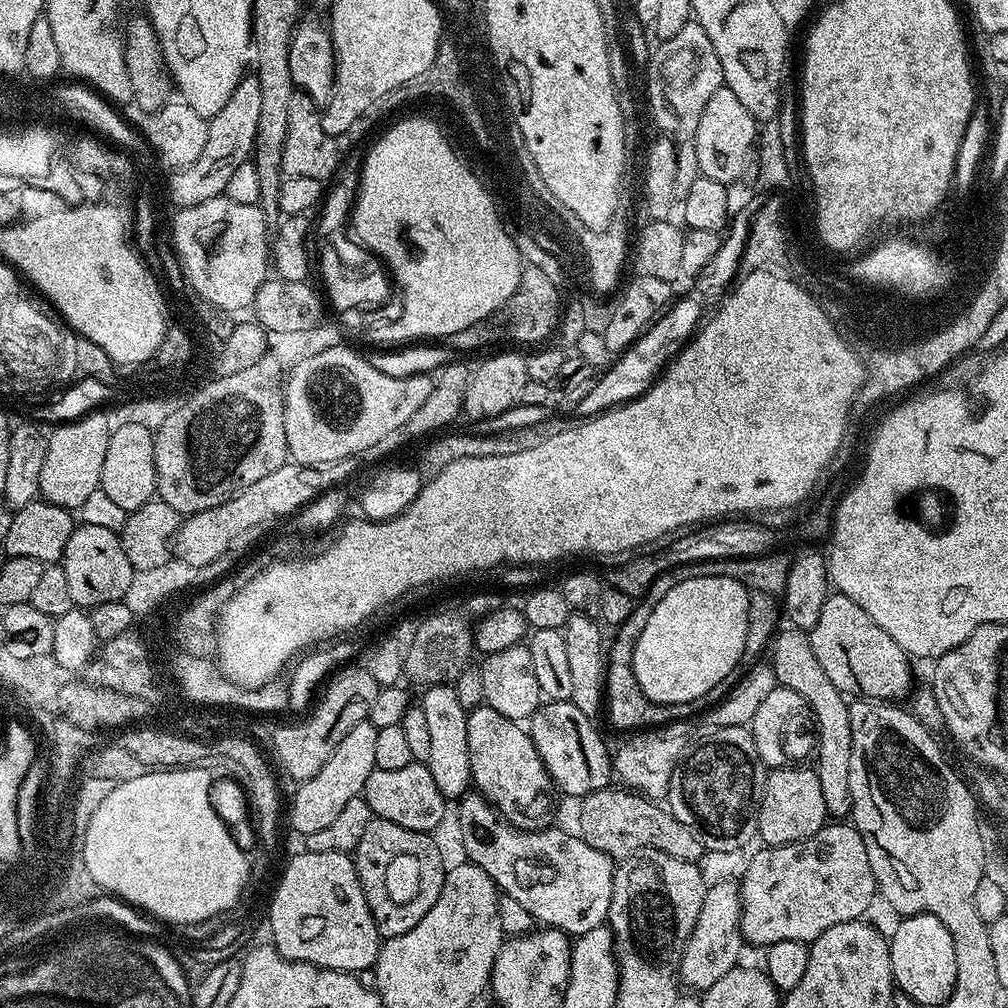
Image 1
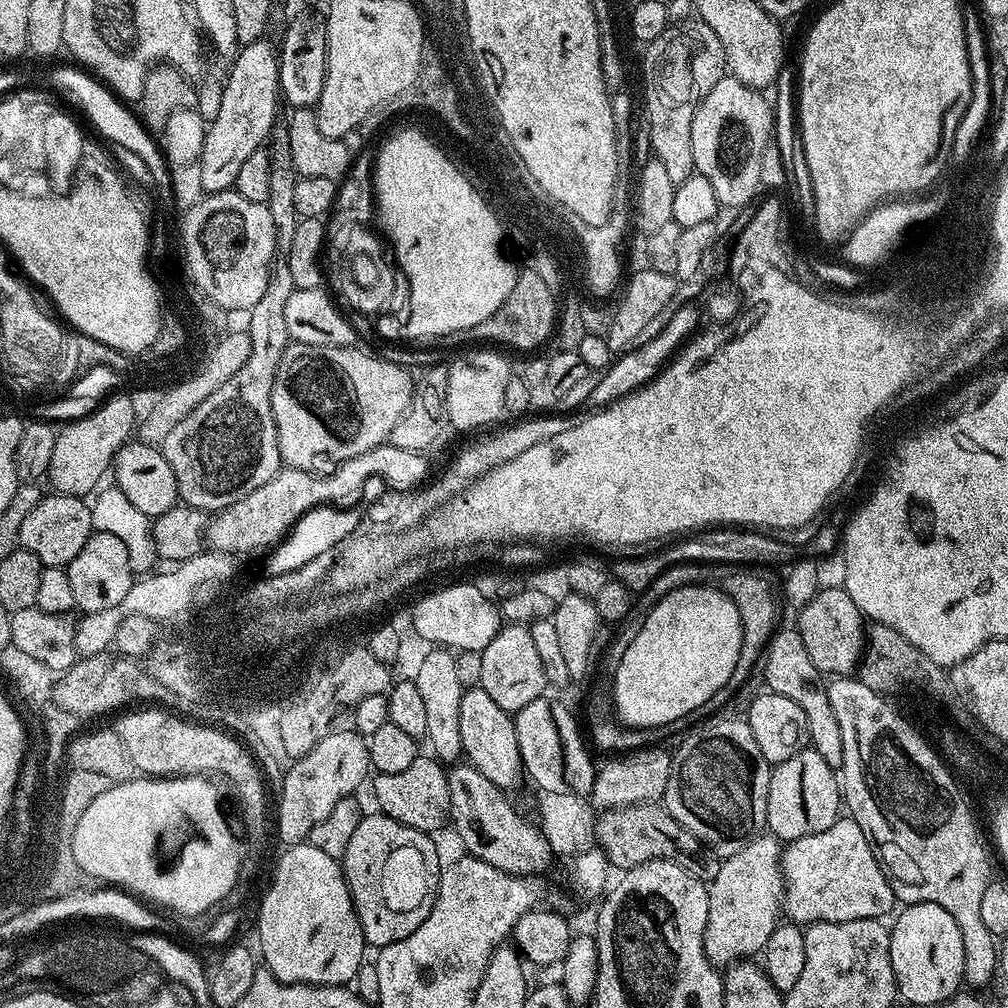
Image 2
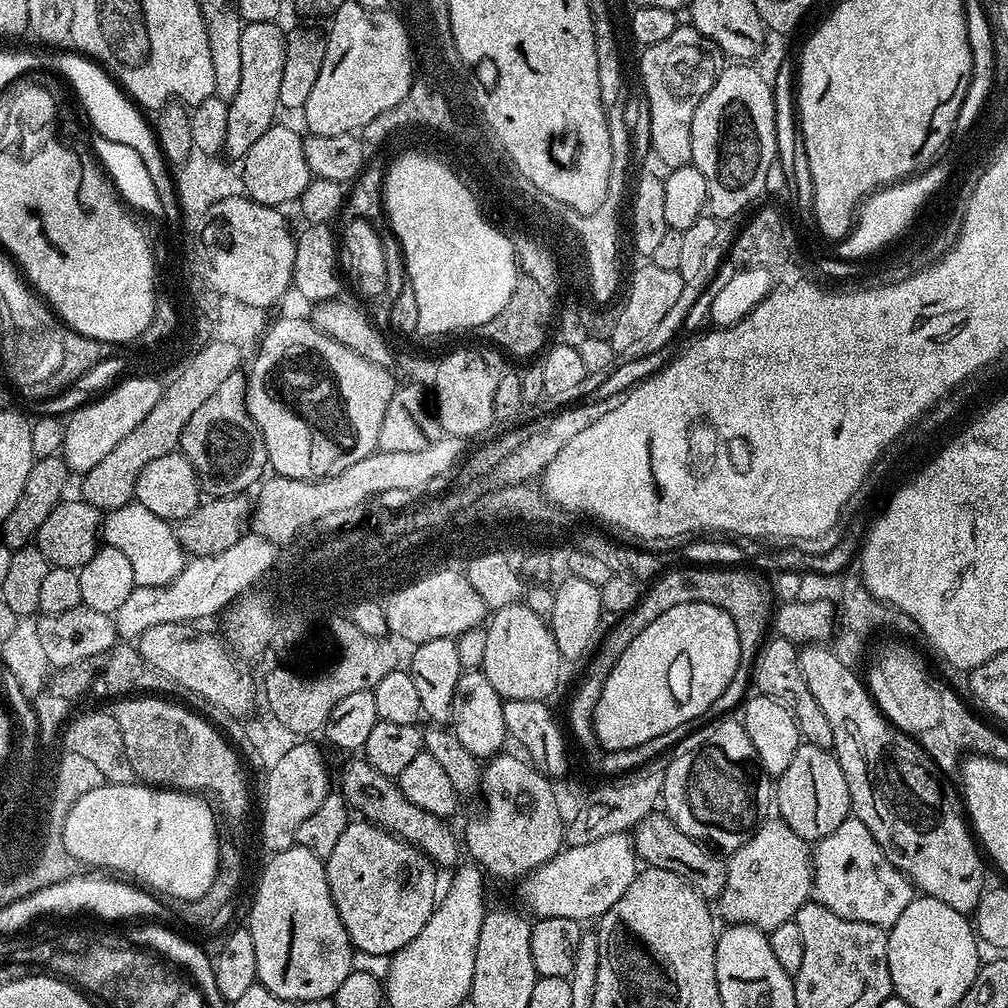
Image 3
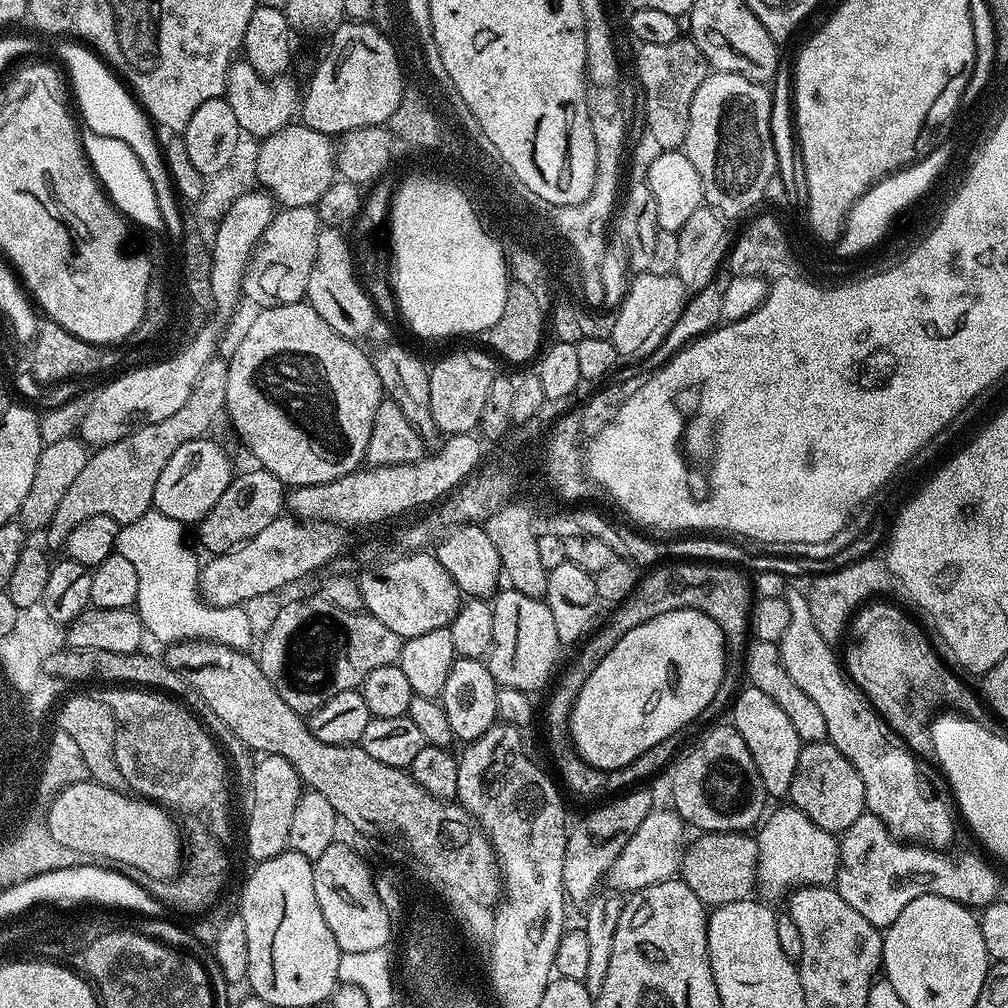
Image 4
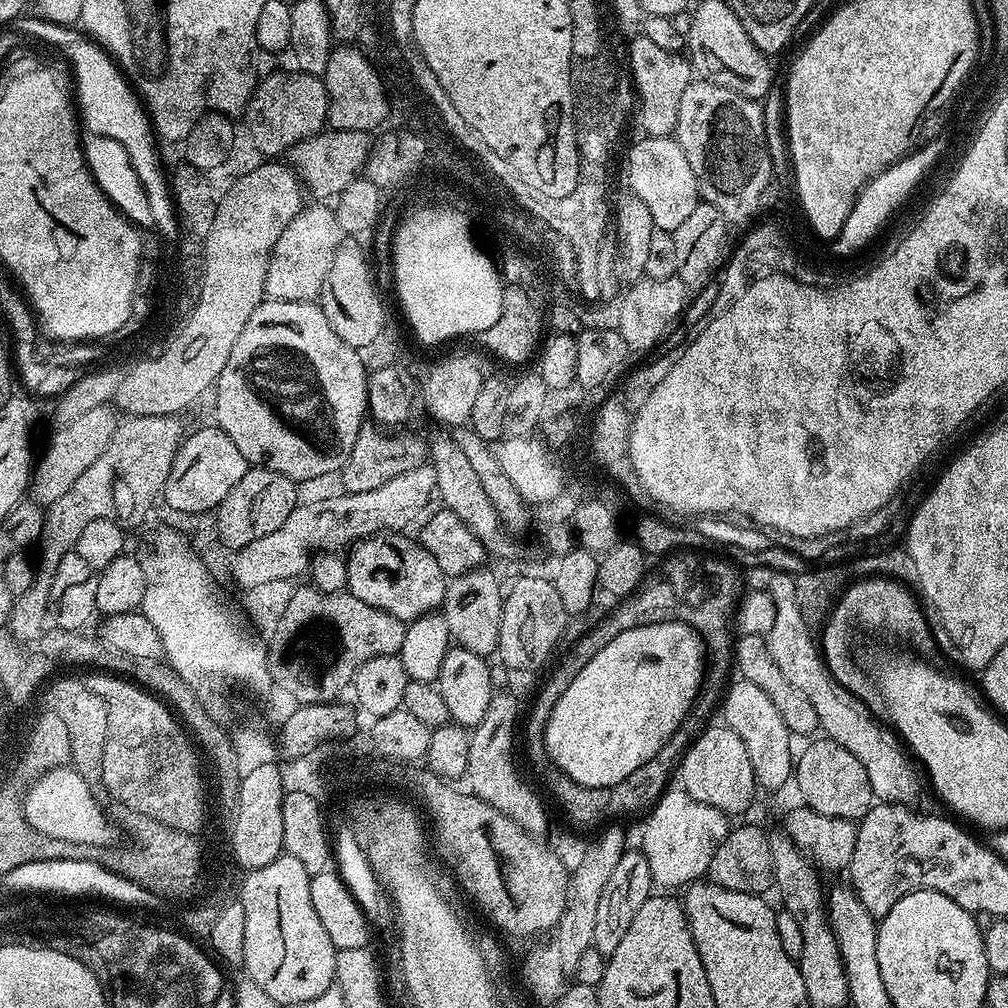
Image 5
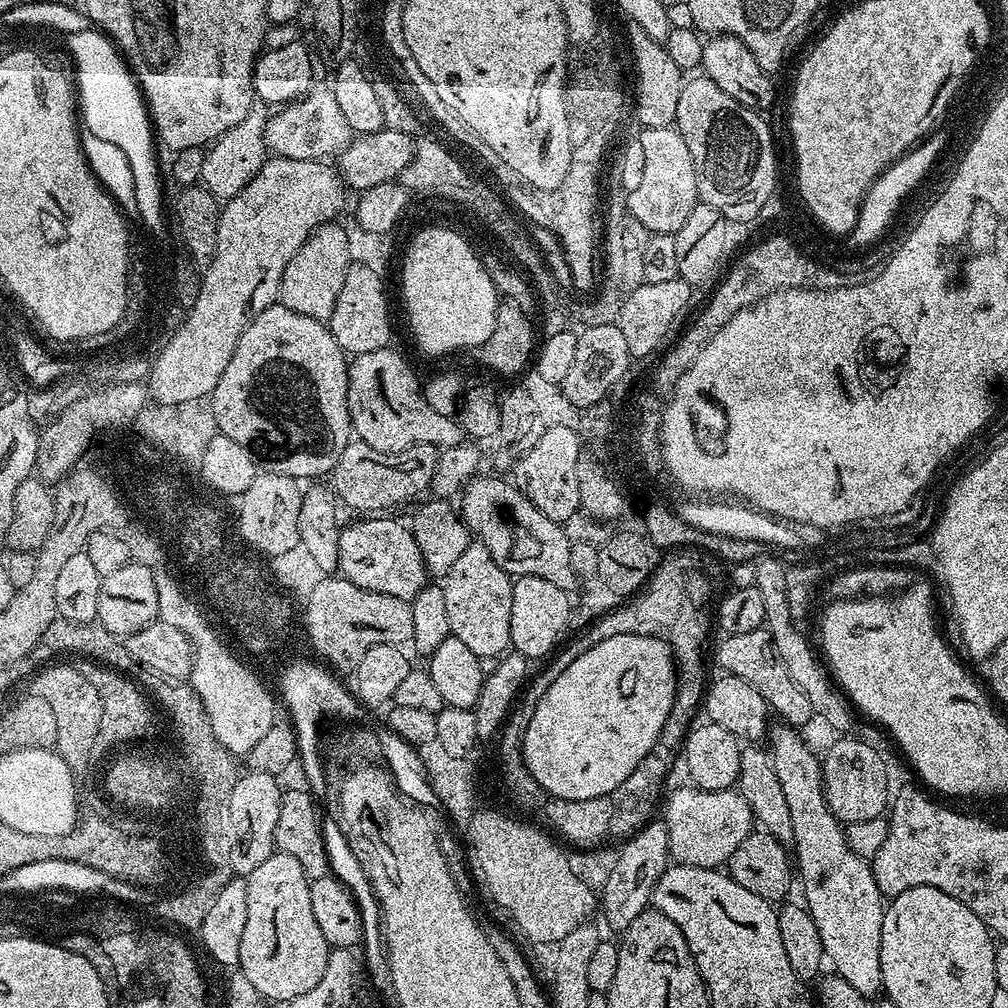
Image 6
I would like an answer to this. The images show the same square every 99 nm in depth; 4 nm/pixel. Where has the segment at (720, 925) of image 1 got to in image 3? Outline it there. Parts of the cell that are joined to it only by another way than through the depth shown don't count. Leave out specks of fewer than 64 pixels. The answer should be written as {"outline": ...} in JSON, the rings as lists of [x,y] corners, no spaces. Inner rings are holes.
{"outline":[[[779,818],[765,819],[741,848],[727,857],[726,886],[718,897],[720,912],[729,925],[753,924],[770,933],[793,919],[812,896],[812,848]]]}

